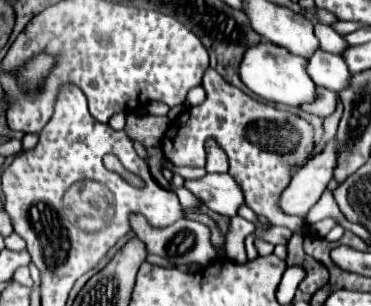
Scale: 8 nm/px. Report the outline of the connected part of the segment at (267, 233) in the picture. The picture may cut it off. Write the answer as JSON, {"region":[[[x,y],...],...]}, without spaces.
{"region":[[[272,226],[270,230],[256,228],[254,234],[258,234],[260,240],[266,240],[266,242],[270,242],[270,244],[274,244],[274,246],[278,246],[278,244],[288,244],[288,240],[290,240],[290,236],[292,236],[292,232],[290,232],[288,228],[278,228],[278,226]]]}

